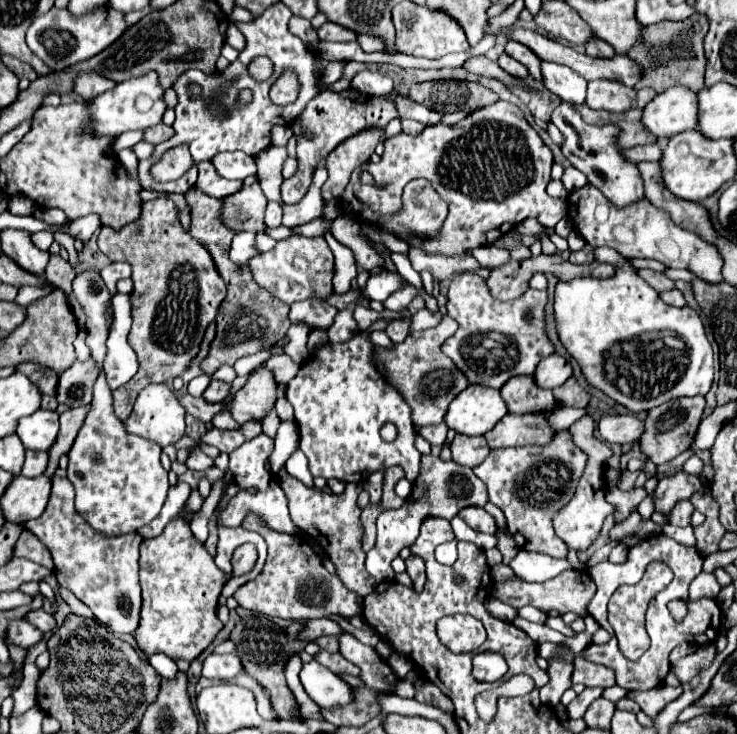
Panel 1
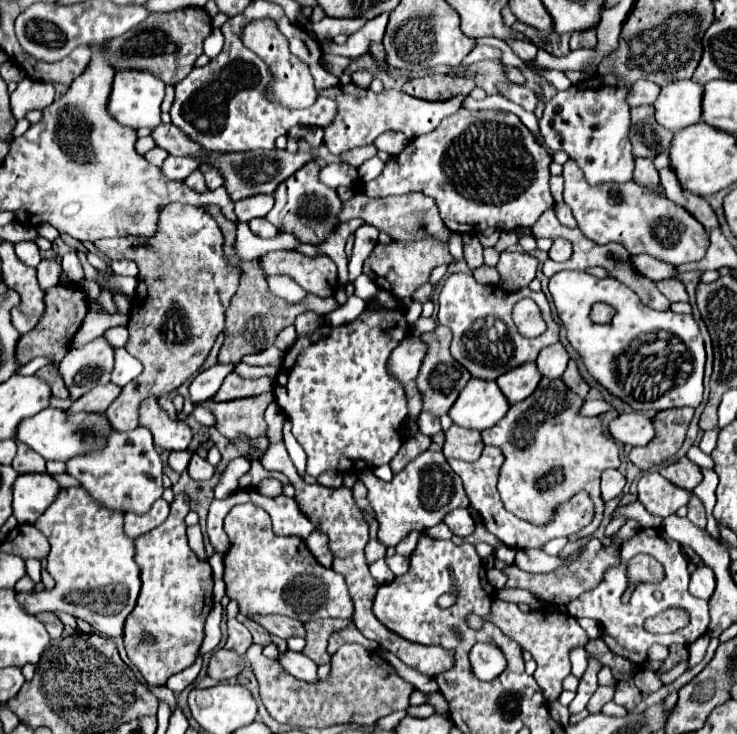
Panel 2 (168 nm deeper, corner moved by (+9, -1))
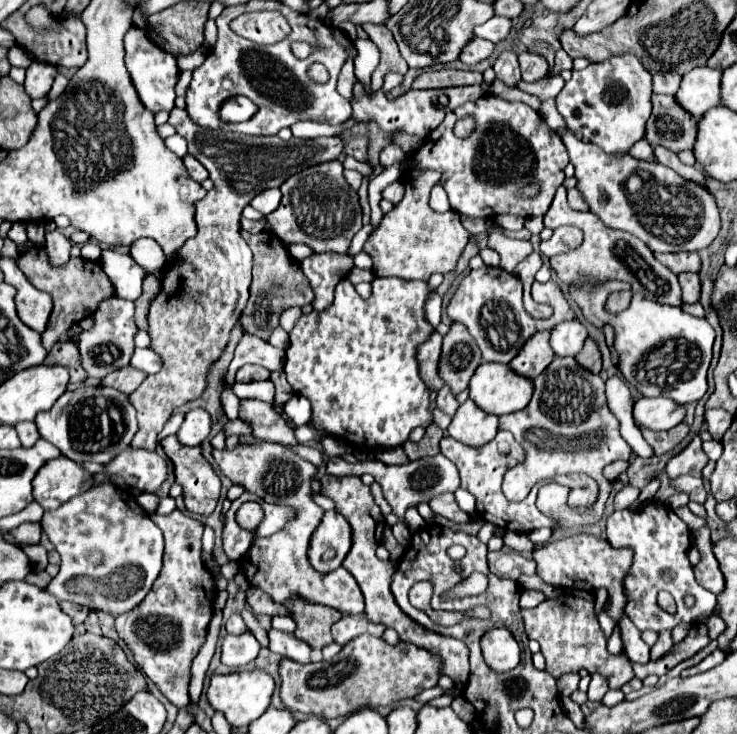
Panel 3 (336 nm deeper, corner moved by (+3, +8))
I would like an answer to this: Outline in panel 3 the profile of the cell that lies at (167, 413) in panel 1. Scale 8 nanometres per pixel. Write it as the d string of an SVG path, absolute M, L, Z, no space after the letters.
M204 408L190 410L184 418L182 428L178 430L178 440L186 446L200 446L210 434L210 426L212 426L210 414Z

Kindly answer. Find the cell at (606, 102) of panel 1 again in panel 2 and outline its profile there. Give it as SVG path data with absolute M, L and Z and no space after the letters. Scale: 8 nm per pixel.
M640 79L636 81L636 85L632 85L630 93L628 93L628 105L630 107L638 107L638 105L652 105L656 101L660 93L660 87L654 85L652 81Z

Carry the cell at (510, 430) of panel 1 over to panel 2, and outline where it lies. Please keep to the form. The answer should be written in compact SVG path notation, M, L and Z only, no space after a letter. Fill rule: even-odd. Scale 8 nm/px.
M542 379L538 389L524 401L512 405L508 413L490 429L482 431L484 445L494 445L504 453L504 465L500 469L498 491L504 501L504 507L520 519L526 519L534 525L550 523L556 507L570 501L576 493L586 491L594 503L594 521L586 525L580 533L568 537L576 541L578 537L592 535L602 521L602 497L600 497L600 473L608 467L620 465L620 451L614 439L606 435L606 429L596 417L580 417L578 409L582 399L574 395L562 379L550 381ZM562 467L564 483L556 485L550 491L538 491L536 481L548 471Z

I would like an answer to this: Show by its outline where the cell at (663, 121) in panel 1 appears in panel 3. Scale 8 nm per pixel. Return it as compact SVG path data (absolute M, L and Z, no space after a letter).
M700 66L684 74L676 100L694 116L704 116L710 108L720 104L720 68Z

